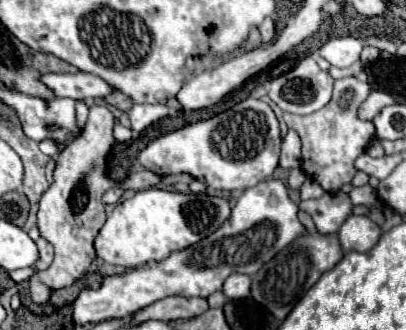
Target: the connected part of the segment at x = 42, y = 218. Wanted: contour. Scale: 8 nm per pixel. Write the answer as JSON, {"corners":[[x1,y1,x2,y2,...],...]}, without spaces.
{"corners":[[93,106,89,108,89,120,77,140,67,144,59,156,53,170,53,182,49,190,41,196,39,202,39,214,37,214,37,226,41,230,41,236,53,244,55,248,55,260,37,276,31,278,31,298,37,304,43,304,49,300,51,290,71,286,79,276,87,272,87,266,95,260,95,248,93,240,101,226,105,224,105,210,101,196,115,186,129,184,133,188,135,184,143,182,143,188,153,188,161,182,161,178,149,170,143,170,139,178,129,178,125,182,113,182,107,178,107,154,111,146,115,144,113,138,113,124,115,118,109,112,107,106]]}

